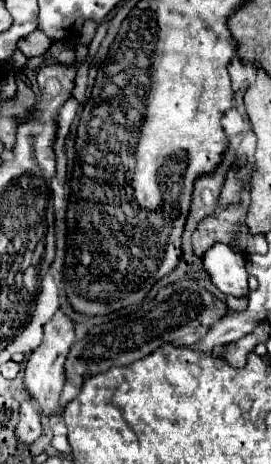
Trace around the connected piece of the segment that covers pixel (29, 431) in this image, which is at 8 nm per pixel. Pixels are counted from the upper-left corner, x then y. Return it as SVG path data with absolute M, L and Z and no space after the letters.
M22 403L22 407L20 407L20 423L16 427L16 439L18 439L18 443L30 445L40 435L42 435L40 413L30 403Z

